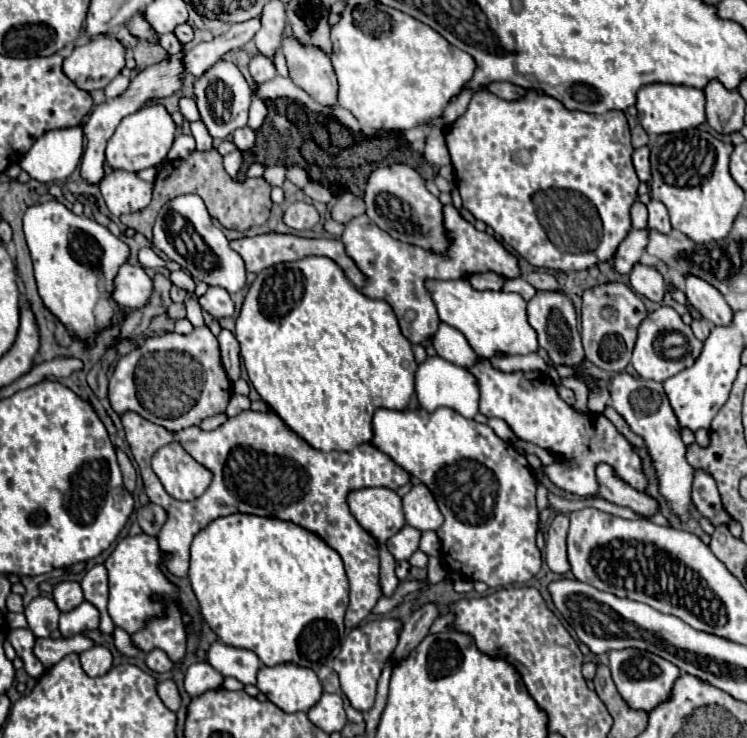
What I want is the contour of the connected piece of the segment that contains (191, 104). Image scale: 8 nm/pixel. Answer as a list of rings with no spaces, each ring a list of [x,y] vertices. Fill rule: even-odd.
[[[188,96],[180,98],[180,112],[182,112],[184,118],[200,118],[194,98],[188,98]]]

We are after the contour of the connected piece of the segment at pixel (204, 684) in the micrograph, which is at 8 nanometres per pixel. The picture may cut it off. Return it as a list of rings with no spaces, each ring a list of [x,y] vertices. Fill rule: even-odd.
[[[209,663],[208,665],[191,665],[184,675],[184,690],[190,696],[198,696],[206,690],[220,688],[222,674],[217,672]]]

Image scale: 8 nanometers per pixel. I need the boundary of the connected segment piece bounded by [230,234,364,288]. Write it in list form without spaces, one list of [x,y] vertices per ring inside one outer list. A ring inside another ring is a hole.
[[[260,234],[260,236],[252,236],[252,238],[240,238],[230,242],[230,246],[244,258],[246,270],[248,272],[262,272],[270,266],[282,264],[282,262],[296,262],[308,256],[326,256],[330,260],[334,260],[346,274],[346,278],[356,286],[362,288],[364,286],[364,276],[360,274],[360,270],[354,266],[354,262],[346,256],[344,246],[340,240],[330,240],[330,238],[320,238],[320,240],[310,240],[310,238],[300,238],[300,236],[292,236],[292,234]]]

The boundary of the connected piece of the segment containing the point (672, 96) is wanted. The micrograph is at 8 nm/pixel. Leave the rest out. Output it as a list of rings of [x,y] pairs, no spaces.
[[[648,84],[638,92],[638,120],[648,134],[670,134],[690,130],[706,122],[704,114],[704,94],[702,90],[688,86],[672,86],[672,84]]]

